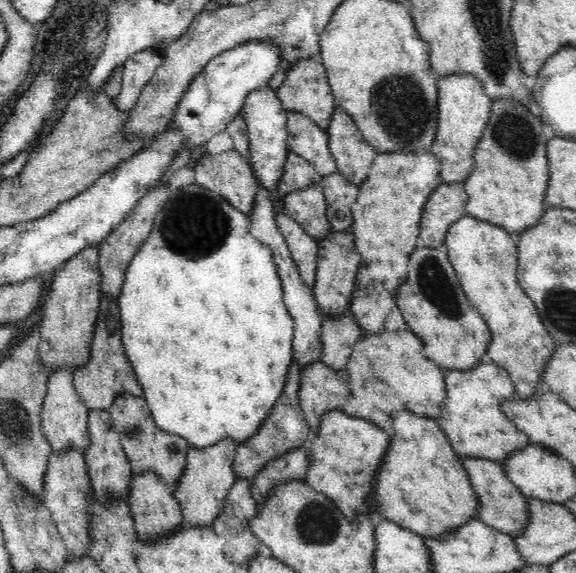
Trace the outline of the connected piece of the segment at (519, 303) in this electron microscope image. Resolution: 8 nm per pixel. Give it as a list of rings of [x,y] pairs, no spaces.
[[[462,215],[447,228],[444,247],[466,296],[490,329],[487,360],[507,371],[518,398],[532,397],[557,341],[546,330],[534,301],[519,285],[515,238],[498,225]]]

